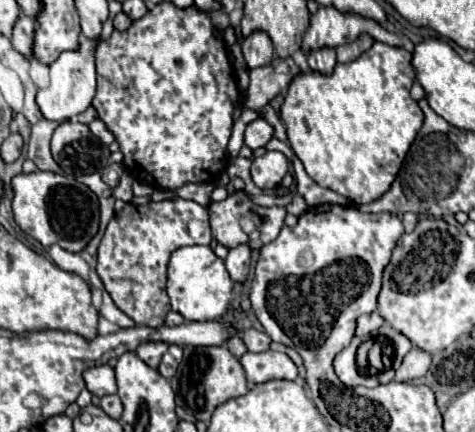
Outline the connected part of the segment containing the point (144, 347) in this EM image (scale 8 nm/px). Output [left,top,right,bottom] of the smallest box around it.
[135,342,167,368]

